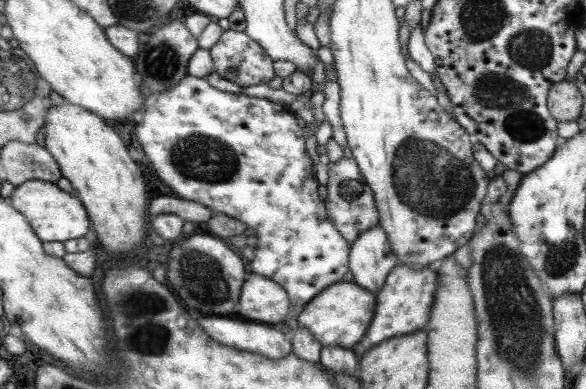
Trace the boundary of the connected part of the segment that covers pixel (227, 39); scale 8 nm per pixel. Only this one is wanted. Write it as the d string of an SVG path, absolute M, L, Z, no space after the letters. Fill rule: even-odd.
M225 30L219 42L211 47L209 51L213 59L214 71L222 78L243 88L269 84L276 76L273 66L275 60L245 31Z

